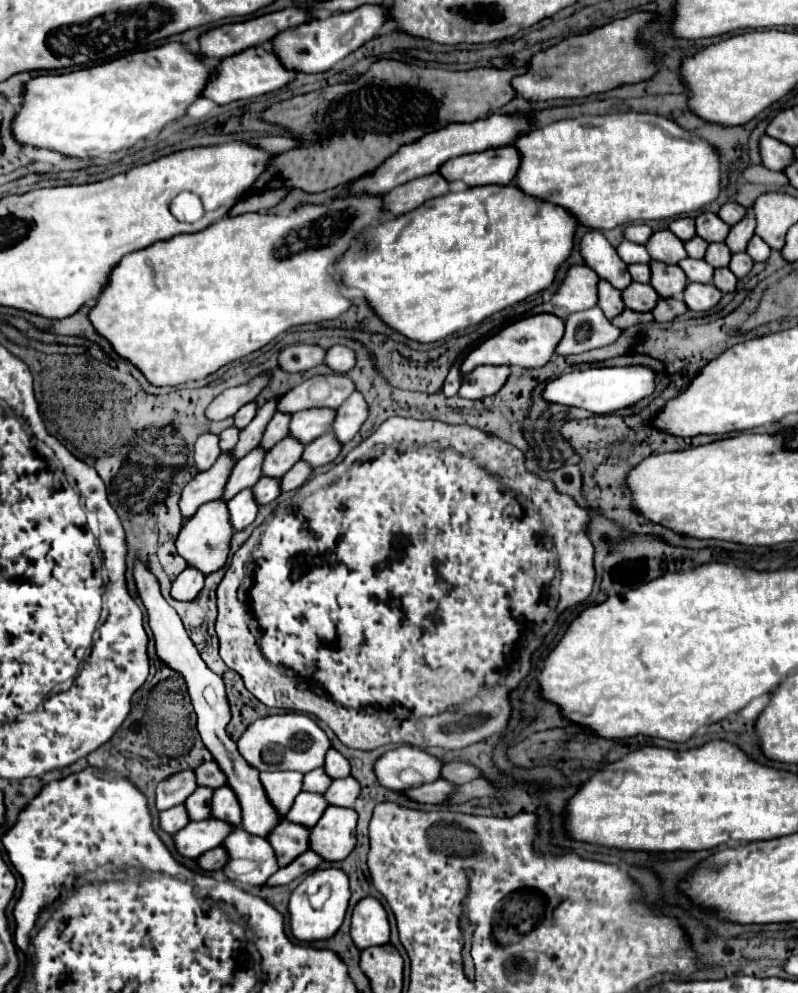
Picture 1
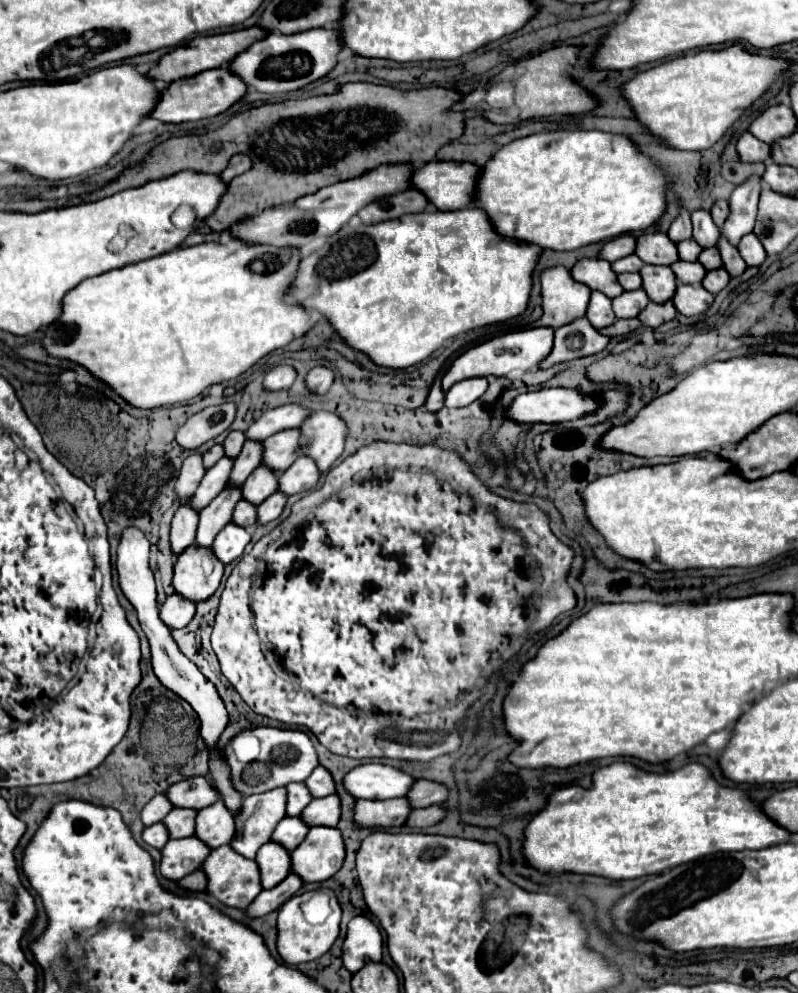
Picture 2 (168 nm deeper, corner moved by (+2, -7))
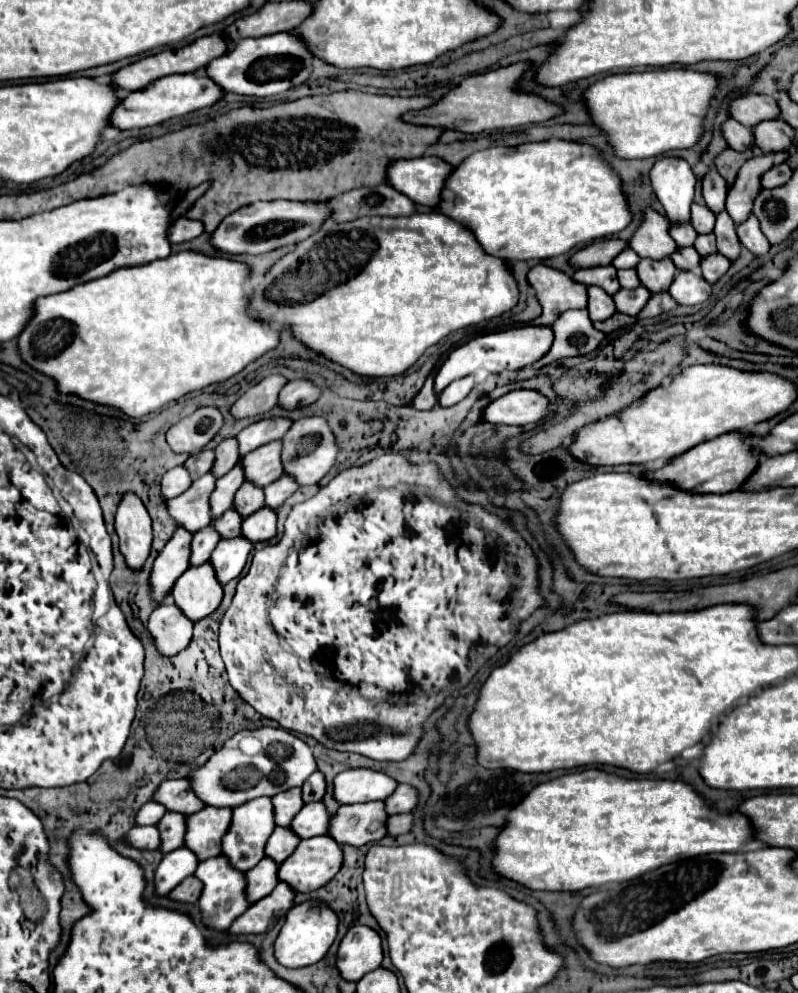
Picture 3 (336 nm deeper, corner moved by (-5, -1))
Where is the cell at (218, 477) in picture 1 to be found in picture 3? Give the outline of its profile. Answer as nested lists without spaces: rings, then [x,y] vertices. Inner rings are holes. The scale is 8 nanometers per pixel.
[[[178,528],[174,538],[158,554],[158,558],[152,566],[150,580],[148,580],[154,602],[162,602],[164,596],[172,590],[176,578],[180,578],[180,574],[184,574],[184,570],[188,570],[190,542],[192,542],[192,534]]]

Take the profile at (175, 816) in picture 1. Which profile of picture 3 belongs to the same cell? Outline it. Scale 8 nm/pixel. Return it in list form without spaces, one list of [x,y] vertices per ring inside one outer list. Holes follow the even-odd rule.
[[[134,826],[124,836],[124,842],[138,850],[156,850],[160,846],[160,834],[156,826]]]

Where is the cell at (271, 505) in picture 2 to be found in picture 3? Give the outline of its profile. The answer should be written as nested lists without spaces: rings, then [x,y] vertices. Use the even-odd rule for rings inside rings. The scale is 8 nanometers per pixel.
[[[260,508],[256,510],[256,514],[244,518],[242,536],[252,544],[272,540],[276,536],[276,512],[270,508]]]

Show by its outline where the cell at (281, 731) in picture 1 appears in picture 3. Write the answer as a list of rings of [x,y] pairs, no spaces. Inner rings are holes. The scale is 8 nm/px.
[[[258,728],[234,734],[204,766],[186,778],[206,806],[234,808],[260,796],[272,798],[284,790],[302,786],[312,772],[316,772],[316,760],[308,744],[284,728]]]

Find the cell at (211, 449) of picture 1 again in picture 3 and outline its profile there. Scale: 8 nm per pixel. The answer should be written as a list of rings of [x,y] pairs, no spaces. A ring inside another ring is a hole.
[[[176,466],[176,468],[168,470],[168,472],[162,476],[162,480],[160,480],[162,500],[168,502],[168,500],[180,496],[182,492],[188,490],[190,484],[192,484],[192,480],[190,480],[190,476],[188,476],[188,472],[186,472],[184,466]]]

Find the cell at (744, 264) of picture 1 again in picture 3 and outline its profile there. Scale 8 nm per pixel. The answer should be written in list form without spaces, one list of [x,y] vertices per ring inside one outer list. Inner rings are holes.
[[[726,210],[716,214],[714,236],[716,236],[716,248],[718,248],[718,252],[724,254],[730,260],[736,260],[738,252],[740,252],[740,240],[738,240],[738,234],[736,234],[736,224],[728,216]]]

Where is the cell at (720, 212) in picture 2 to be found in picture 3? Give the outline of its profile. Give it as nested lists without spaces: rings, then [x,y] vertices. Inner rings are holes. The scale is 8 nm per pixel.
[[[710,168],[708,174],[702,178],[702,196],[706,206],[718,214],[724,210],[726,204],[726,194],[728,194],[728,186],[724,182],[724,178],[718,174],[716,168]]]

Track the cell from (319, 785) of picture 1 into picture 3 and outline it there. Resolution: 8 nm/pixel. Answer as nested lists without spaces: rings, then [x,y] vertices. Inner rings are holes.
[[[300,788],[294,790],[286,790],[280,792],[272,798],[272,806],[274,806],[274,818],[276,818],[276,826],[288,826],[292,822],[292,818],[300,812],[300,808],[304,806],[302,802],[302,792]]]

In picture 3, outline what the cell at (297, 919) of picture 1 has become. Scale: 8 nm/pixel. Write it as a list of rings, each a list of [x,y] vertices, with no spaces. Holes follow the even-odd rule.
[[[306,902],[292,906],[274,942],[274,956],[278,964],[286,968],[310,966],[312,962],[318,962],[320,958],[324,958],[324,954],[328,952],[328,948],[336,938],[336,932],[338,932],[338,916],[330,908],[324,906],[320,912],[312,912],[312,910],[306,910]]]

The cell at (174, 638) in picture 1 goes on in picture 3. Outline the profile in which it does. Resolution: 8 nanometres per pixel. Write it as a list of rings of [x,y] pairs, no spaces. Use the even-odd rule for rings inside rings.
[[[126,492],[122,496],[116,510],[114,528],[120,538],[120,552],[124,554],[128,566],[140,570],[150,554],[152,522],[136,494]]]

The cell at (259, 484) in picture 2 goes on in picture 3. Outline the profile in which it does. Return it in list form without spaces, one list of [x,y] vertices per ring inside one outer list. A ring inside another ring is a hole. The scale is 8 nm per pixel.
[[[244,482],[240,486],[240,490],[236,492],[236,498],[234,498],[234,508],[240,510],[240,514],[250,516],[254,514],[256,510],[260,510],[264,506],[264,492],[262,488],[250,484],[250,482]]]

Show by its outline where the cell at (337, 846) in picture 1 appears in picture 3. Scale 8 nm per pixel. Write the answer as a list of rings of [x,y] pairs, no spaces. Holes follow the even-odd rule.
[[[316,836],[308,840],[300,840],[294,854],[290,854],[278,868],[278,880],[288,882],[294,892],[314,892],[328,884],[342,866],[342,848],[328,836]]]

